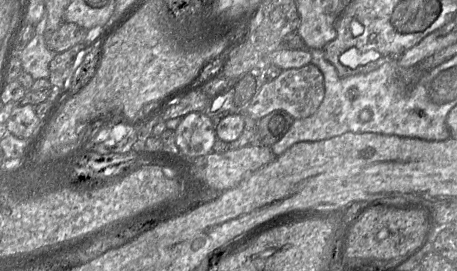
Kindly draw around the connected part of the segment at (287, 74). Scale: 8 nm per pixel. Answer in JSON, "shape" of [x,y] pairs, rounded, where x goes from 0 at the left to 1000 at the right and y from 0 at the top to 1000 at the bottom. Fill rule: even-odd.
{"shape":[[[687,236],[656,251],[626,255],[593,299],[582,299],[540,399],[540,421],[558,439],[571,439],[584,421],[617,406],[643,439],[661,439],[687,421],[702,387],[711,351],[709,284],[702,258]]]}

